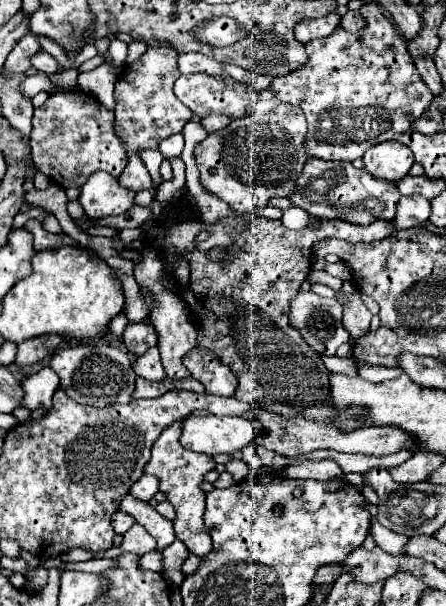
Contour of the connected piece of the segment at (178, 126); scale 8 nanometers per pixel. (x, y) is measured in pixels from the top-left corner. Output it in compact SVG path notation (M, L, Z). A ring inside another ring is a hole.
M149 47L135 63L125 67L115 85L115 133L129 157L127 167L119 177L119 185L131 191L153 191L151 175L139 159L139 153L143 149L159 149L159 143L173 133L181 133L193 115L173 93L173 85L181 75L177 69L177 57L179 53L173 47Z

